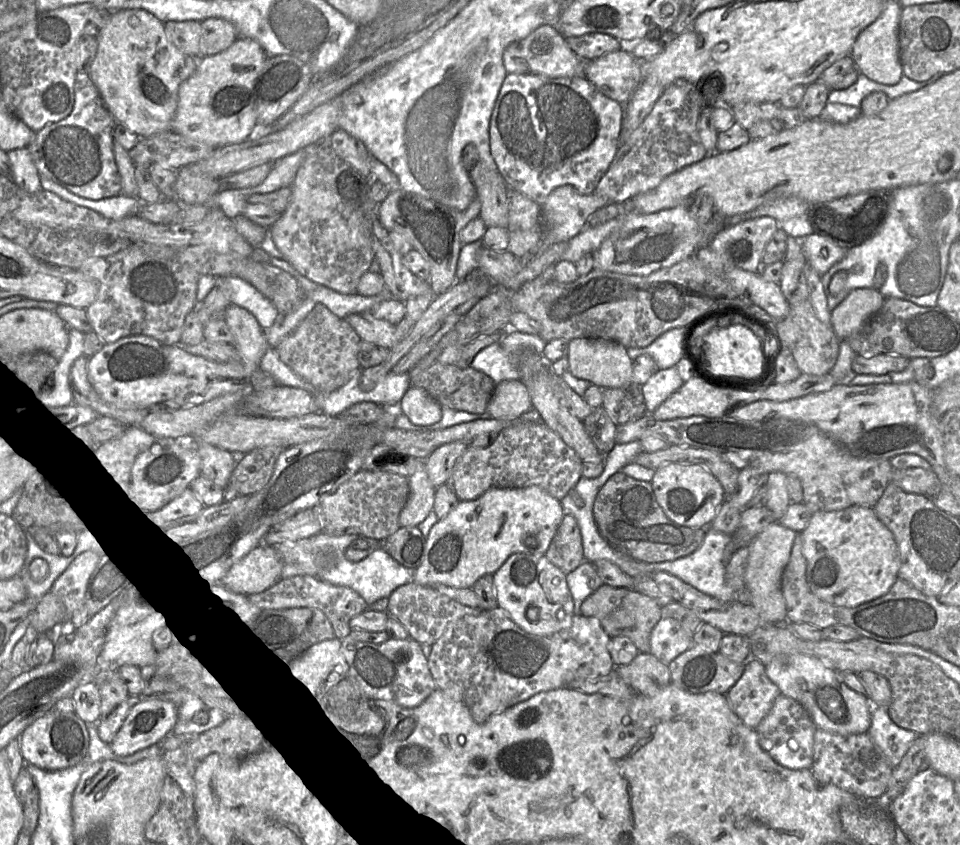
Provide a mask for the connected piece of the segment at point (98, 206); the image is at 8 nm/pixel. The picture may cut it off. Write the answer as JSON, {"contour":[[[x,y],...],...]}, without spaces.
{"contour":[[[39,175],[41,188],[53,192],[60,198],[78,206],[86,207],[109,219],[122,219],[127,216],[137,215],[141,201],[137,197],[118,194],[100,200],[91,200],[80,197],[62,186],[56,184],[45,176]]]}

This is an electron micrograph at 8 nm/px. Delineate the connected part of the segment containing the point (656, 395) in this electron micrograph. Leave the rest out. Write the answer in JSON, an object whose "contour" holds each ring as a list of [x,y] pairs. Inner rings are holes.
{"contour":[[[677,366],[658,369],[648,381],[642,385],[642,392],[647,412],[652,414],[671,394],[677,391],[684,381],[681,379]]]}

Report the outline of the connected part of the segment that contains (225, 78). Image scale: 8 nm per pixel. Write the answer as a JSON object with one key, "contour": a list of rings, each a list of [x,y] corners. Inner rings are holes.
{"contour":[[[238,37],[227,49],[199,58],[196,71],[183,81],[171,130],[211,147],[234,144],[256,134],[253,90],[267,54],[254,39]]]}

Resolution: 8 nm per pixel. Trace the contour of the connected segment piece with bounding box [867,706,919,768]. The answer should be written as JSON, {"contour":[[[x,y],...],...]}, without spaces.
{"contour":[[[873,706],[867,733],[882,751],[891,768],[900,763],[913,741],[919,736],[911,730],[897,726],[886,708]]]}

